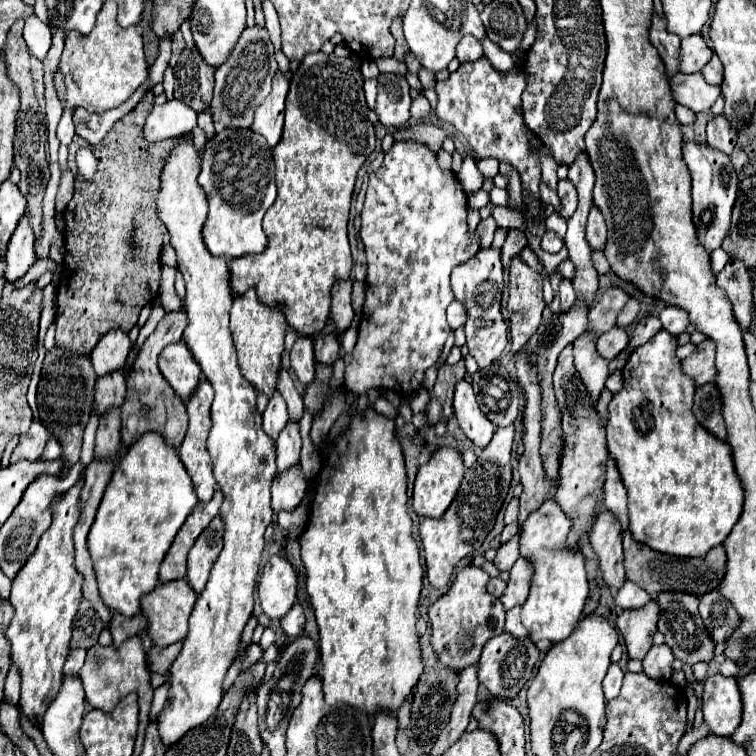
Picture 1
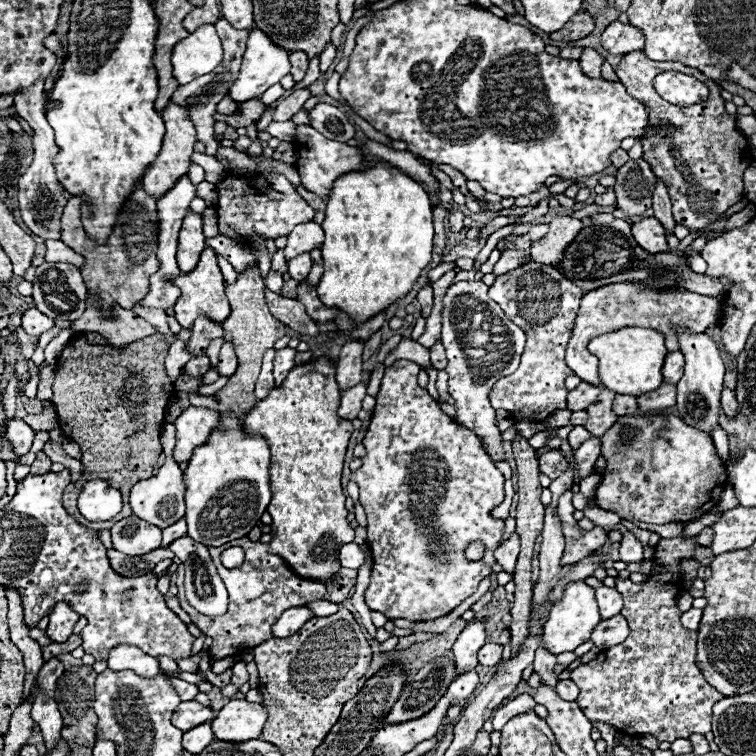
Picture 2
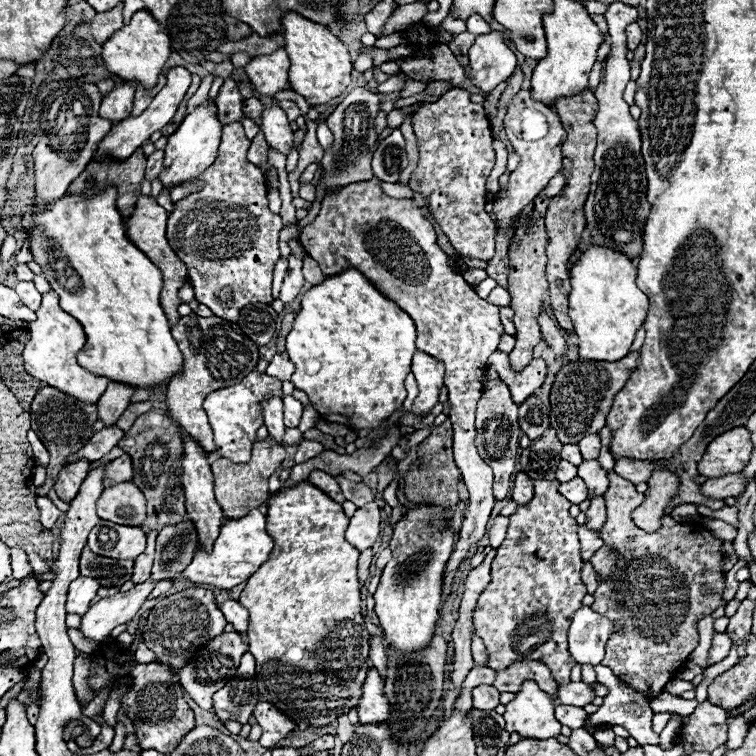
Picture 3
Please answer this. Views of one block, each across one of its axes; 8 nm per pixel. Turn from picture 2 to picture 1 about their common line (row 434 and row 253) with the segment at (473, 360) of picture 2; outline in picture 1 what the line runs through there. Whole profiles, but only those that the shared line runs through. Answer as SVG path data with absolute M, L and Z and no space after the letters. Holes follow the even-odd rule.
M482 248L474 258L456 266L452 270L452 288L454 288L456 300L462 302L468 314L468 320L464 326L466 346L470 354L474 356L474 360L478 362L478 368L486 368L504 352L508 344L508 326L500 314L500 300L502 300L502 290L504 290L500 250Z

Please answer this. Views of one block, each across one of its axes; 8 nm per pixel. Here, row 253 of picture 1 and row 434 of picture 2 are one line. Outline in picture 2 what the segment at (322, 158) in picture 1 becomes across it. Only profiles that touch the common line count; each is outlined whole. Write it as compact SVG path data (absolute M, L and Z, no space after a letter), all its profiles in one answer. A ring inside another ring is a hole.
M320 356L294 366L284 384L270 390L268 398L260 400L244 420L244 428L264 434L270 446L270 552L282 556L302 578L328 582L340 570L340 546L354 540L354 528L346 520L346 496L340 486L344 454L354 426L336 414L340 388L330 358Z

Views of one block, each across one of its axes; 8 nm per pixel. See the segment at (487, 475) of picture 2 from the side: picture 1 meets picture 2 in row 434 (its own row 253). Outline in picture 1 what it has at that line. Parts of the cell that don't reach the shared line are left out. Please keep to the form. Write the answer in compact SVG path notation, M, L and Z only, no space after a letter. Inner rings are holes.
M416 140L394 142L386 152L382 166L370 174L360 220L360 236L368 264L366 302L358 324L358 342L354 350L344 356L344 384L356 394L378 388L398 390L404 396L412 396L420 390L426 368L436 364L450 334L450 326L446 322L446 308L454 300L450 272L480 250L480 238L478 234L468 232L466 192L456 174L442 170L436 162L436 154Z

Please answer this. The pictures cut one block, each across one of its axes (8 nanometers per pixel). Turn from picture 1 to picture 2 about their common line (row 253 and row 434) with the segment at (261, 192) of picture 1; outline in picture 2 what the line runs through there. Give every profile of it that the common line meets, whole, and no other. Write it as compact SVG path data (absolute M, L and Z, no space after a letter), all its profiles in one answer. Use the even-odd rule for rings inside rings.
M220 412L220 426L212 430L208 442L204 442L194 450L192 458L188 460L188 468L184 472L188 536L204 546L222 546L230 540L246 536L254 526L258 526L260 516L266 512L266 506L270 504L268 464L270 464L270 450L266 438L262 438L260 434L246 432L242 426L242 418L234 416L232 412Z

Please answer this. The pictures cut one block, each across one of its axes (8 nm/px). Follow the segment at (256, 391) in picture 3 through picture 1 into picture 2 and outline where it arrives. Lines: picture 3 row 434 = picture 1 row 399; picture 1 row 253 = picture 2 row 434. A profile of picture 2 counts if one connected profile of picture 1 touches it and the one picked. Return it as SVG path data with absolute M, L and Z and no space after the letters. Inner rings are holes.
M196 406L186 408L174 422L176 426L174 460L188 462L192 450L196 446L202 446L202 442L206 442L208 434L212 432L212 428L216 428L218 422L220 422L220 414L216 410L196 408Z

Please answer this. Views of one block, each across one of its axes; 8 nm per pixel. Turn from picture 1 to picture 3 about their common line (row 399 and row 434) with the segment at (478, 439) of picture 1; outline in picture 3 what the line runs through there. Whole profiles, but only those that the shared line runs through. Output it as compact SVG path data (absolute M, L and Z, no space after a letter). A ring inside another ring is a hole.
M372 178L372 180L348 184L348 186L340 188L336 194L326 194L320 214L302 230L300 242L302 242L304 250L308 252L308 256L320 264L324 276L334 276L342 270L356 268L368 280L372 280L372 284L378 286L380 292L384 292L388 298L392 298L416 322L416 330L418 330L416 348L434 358L440 358L446 364L444 386L450 392L448 400L450 400L450 420L454 424L454 460L456 460L456 466L462 472L462 480L470 492L466 520L462 524L460 538L456 542L454 554L450 556L446 574L444 574L444 592L442 594L448 596L454 572L458 570L458 564L464 560L468 548L484 536L486 522L488 522L492 506L494 506L492 468L488 468L484 464L484 460L480 458L480 454L474 446L474 436L476 436L474 412L476 412L476 402L482 396L482 376L486 372L486 360L492 354L492 350L496 350L500 336L504 334L504 328L502 328L502 322L498 316L498 306L482 300L474 292L474 288L462 278L462 274L454 272L454 268L448 264L448 256L436 242L434 226L426 218L426 210L412 198L398 200L398 198L386 196L382 192L380 184L382 184L380 178Z

